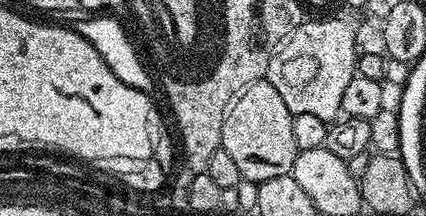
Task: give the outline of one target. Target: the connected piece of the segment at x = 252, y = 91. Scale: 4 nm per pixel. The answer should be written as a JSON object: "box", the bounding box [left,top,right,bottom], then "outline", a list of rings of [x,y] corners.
{"box":[220,78,298,185],"outline":[[[267,78],[251,84],[246,94],[234,102],[226,114],[226,122],[222,122],[220,147],[226,150],[226,154],[232,155],[243,179],[252,180],[258,185],[264,180],[291,173],[298,151],[292,118],[292,112],[286,110],[286,102],[282,102],[278,90],[270,86]]]}

